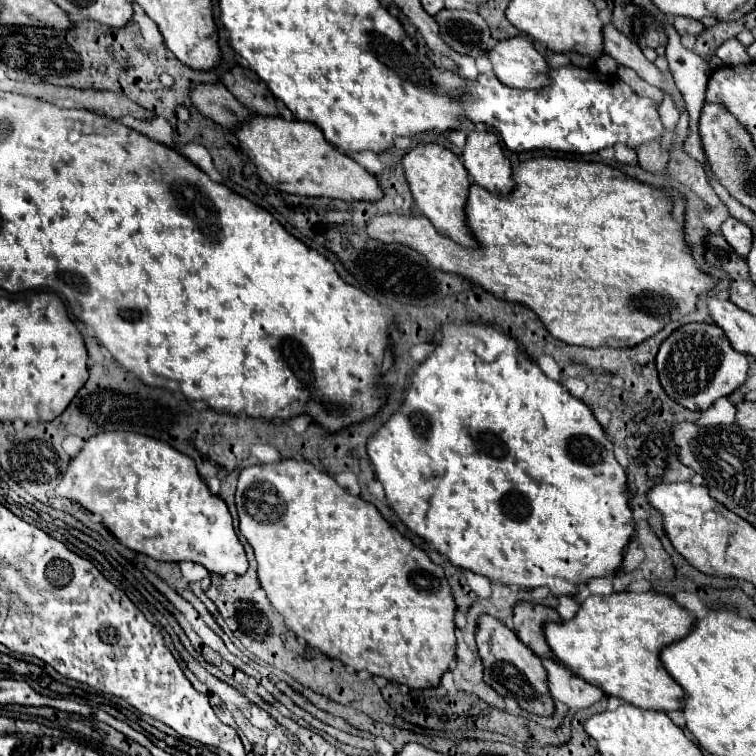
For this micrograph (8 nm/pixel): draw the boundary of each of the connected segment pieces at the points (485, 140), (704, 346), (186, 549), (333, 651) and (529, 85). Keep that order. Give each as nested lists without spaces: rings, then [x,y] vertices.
[[[473,131],[461,153],[469,177],[491,193],[509,193],[513,189],[511,163],[503,155],[493,131]]]
[[[687,323],[675,329],[659,347],[657,371],[665,393],[691,411],[709,409],[719,397],[731,395],[747,381],[751,357],[735,351],[715,323]]]
[[[103,431],[89,437],[77,457],[69,461],[67,471],[59,487],[59,497],[79,503],[91,513],[103,517],[103,525],[117,537],[121,545],[131,551],[143,553],[157,561],[193,561],[203,565],[209,573],[245,573],[247,557],[243,543],[233,531],[231,515],[223,499],[211,495],[205,481],[195,469],[195,461],[189,455],[179,453],[165,441],[145,437],[134,431]]]
[[[295,459],[245,467],[239,475],[235,501],[237,501],[237,513],[239,513],[239,531],[255,551],[255,559],[259,565],[257,567],[259,583],[265,589],[267,599],[271,601],[275,611],[285,619],[285,625],[297,637],[303,637],[313,649],[319,649],[323,655],[331,659],[341,659],[343,665],[349,665],[355,671],[369,671],[371,675],[379,675],[395,683],[405,683],[411,689],[425,689],[425,687],[439,685],[443,671],[449,669],[449,663],[455,657],[455,621],[453,621],[455,601],[451,597],[451,589],[443,575],[443,569],[435,565],[407,537],[403,537],[397,529],[393,529],[375,509],[375,505],[363,501],[357,495],[347,493],[343,487],[337,485],[333,477],[329,477],[325,471],[319,471],[309,461],[295,461]]]
[[[511,37],[487,49],[497,79],[513,89],[541,89],[547,83],[549,65],[527,37]]]

